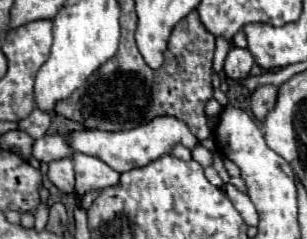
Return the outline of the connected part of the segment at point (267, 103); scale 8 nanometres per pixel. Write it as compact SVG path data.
M261 85L251 93L251 111L253 115L263 121L263 117L273 109L277 99L277 87L275 85Z

